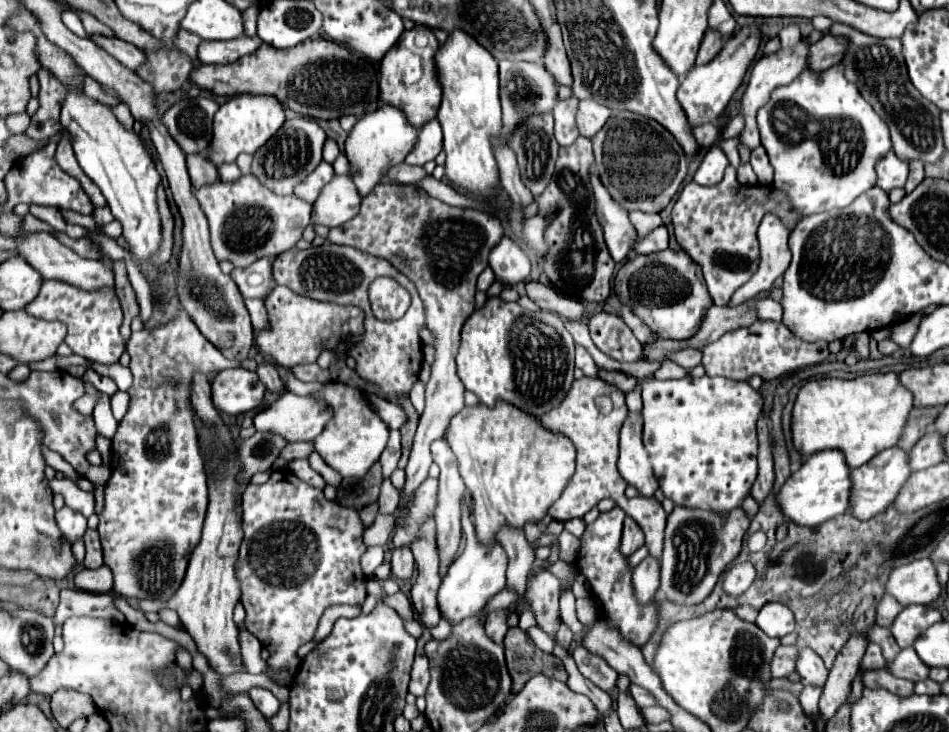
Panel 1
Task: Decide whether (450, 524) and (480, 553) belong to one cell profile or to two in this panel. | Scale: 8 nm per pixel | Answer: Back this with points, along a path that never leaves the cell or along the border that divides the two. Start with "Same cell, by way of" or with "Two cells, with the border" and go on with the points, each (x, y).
Two cells, with the border (441, 579), (446, 577), (449, 567), (460, 553), (463, 544), (464, 537), (461, 527), (461, 502), (463, 500)

